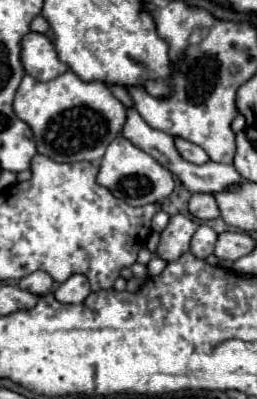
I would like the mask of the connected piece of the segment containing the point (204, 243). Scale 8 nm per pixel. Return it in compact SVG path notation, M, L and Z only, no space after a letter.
M200 225L196 229L196 233L192 235L192 241L190 241L190 253L194 257L200 257L200 259L206 259L208 255L214 253L214 243L216 243L218 235L212 227L208 225Z

